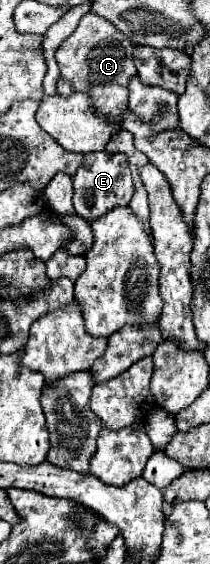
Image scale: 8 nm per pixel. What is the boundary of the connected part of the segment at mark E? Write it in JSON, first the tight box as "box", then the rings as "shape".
{"box":[73,152,133,220],"shape":[[[105,152],[85,154],[85,162],[73,176],[73,188],[75,188],[73,196],[75,210],[85,220],[97,218],[99,214],[105,214],[115,206],[127,206],[133,196],[133,180],[125,154],[105,154]]]}

